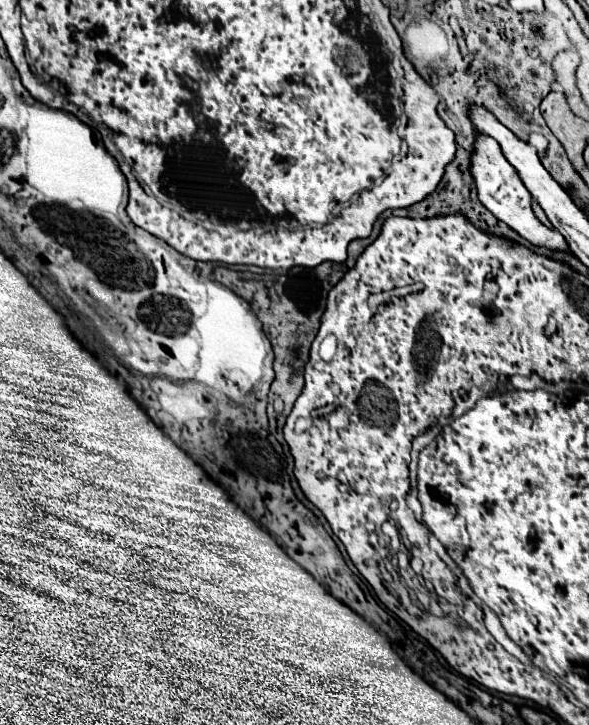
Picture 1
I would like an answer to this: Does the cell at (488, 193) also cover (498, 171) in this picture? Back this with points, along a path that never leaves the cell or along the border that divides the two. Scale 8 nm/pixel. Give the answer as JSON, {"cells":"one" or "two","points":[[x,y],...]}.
{"cells":"one","points":[[496,182]]}

